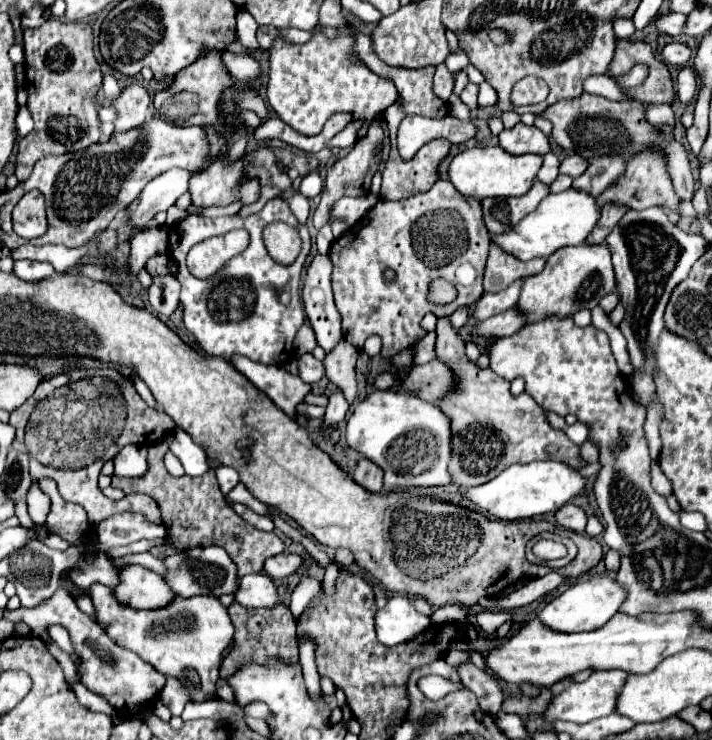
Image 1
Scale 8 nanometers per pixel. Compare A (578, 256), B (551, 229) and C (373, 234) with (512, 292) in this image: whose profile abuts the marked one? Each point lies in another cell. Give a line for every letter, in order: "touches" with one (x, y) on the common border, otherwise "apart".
A: touches (520, 290)
B: apart
C: touches (478, 300)

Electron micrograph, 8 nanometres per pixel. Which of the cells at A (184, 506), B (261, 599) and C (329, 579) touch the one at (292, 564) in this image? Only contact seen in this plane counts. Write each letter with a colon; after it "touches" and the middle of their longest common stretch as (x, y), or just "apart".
A: touches (269, 557)
B: touches (270, 577)
C: apart

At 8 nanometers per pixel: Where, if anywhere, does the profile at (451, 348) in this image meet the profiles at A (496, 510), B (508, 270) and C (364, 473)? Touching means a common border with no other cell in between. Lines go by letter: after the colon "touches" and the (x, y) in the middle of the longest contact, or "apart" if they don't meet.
A: touches (522, 463)
B: apart
C: apart

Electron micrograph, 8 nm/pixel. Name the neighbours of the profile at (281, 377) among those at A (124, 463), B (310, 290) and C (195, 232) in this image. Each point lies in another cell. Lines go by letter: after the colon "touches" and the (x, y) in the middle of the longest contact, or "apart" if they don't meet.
A: apart
B: apart
C: touches (255, 361)

